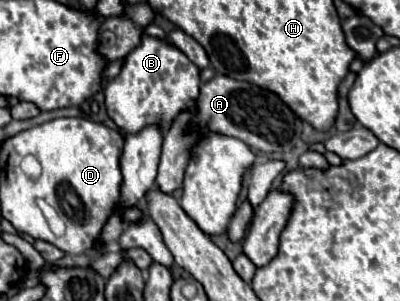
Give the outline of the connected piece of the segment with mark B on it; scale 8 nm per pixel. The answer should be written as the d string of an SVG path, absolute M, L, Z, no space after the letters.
M143 36L141 44L125 58L119 76L103 90L107 116L127 134L137 134L149 124L161 124L161 130L169 130L181 110L195 110L199 86L199 68L181 50L159 38Z

